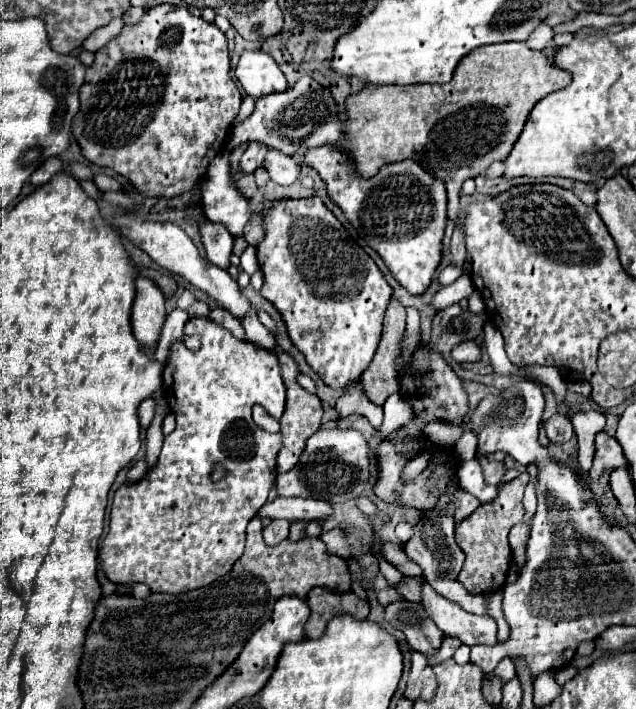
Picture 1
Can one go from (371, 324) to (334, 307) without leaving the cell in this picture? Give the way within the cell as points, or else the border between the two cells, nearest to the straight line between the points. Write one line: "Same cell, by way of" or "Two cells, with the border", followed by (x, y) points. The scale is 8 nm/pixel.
Same cell, by way of (359, 321)

